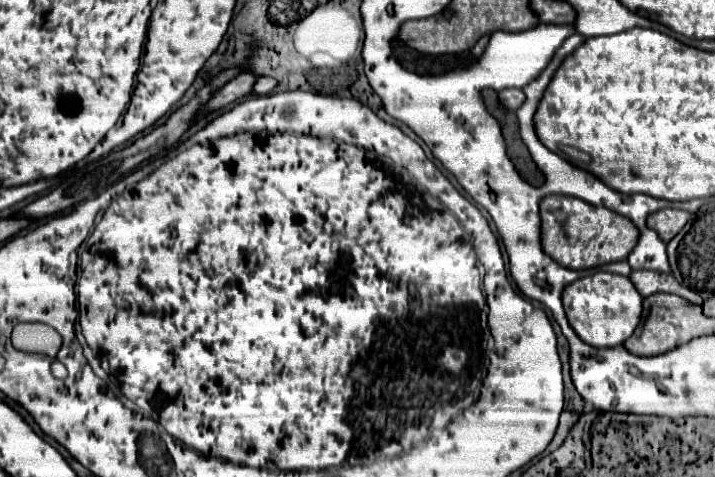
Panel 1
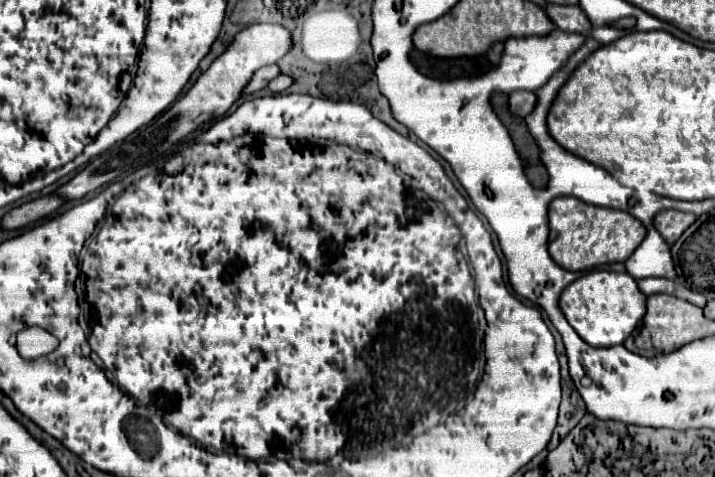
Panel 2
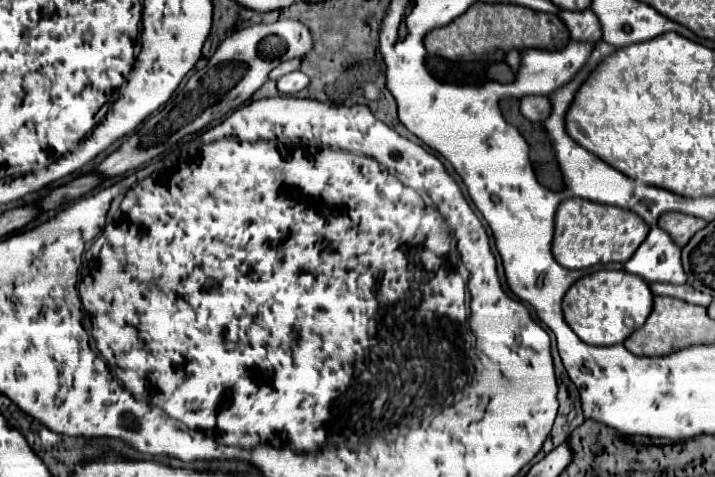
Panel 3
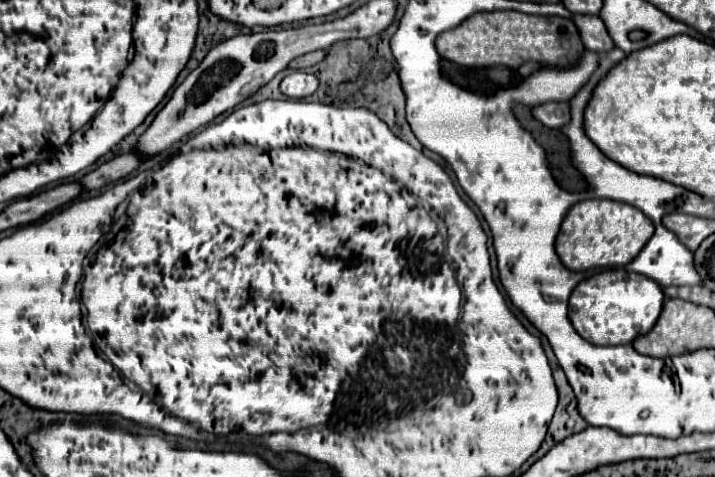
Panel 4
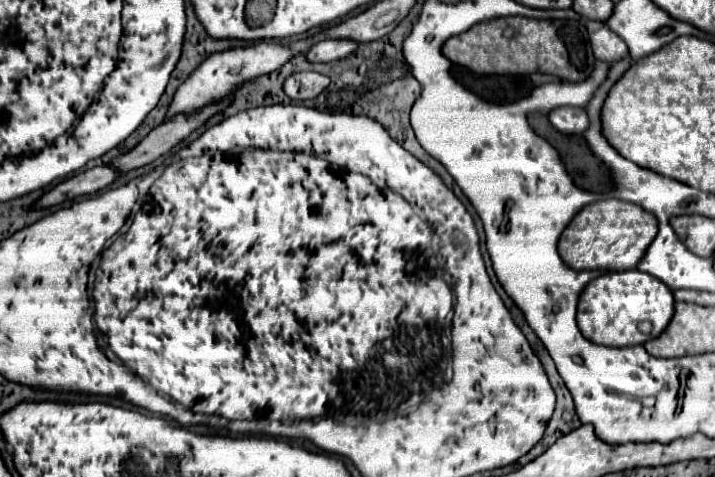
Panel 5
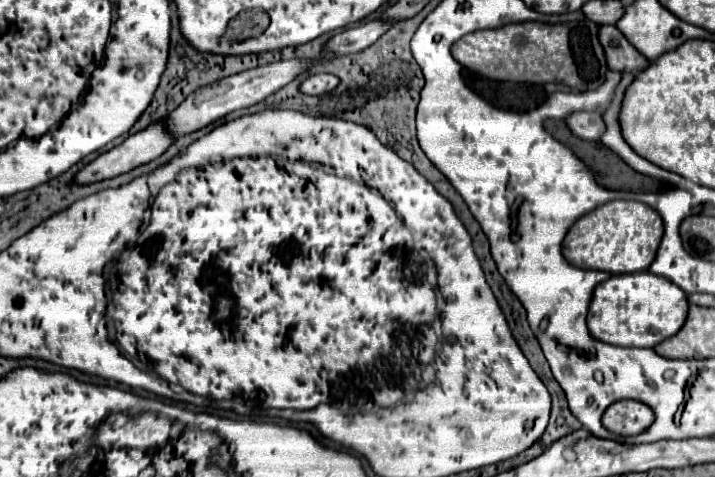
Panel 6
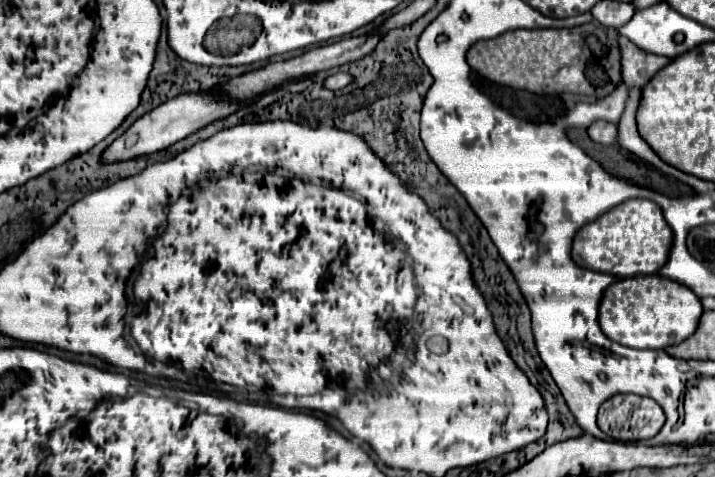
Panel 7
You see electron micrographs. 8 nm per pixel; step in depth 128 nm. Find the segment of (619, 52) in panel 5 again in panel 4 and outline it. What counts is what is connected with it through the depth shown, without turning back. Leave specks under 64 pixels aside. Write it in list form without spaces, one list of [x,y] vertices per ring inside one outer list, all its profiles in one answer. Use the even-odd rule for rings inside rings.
[[[576,14],[574,22],[580,30],[582,42],[586,46],[586,50],[592,52],[610,52],[614,48],[612,38],[608,36],[608,30],[602,22],[600,16],[592,16],[592,14]]]

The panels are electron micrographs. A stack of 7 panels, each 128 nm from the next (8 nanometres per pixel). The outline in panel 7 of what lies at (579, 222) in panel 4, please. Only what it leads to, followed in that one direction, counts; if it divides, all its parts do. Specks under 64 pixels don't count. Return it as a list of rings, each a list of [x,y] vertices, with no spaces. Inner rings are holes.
[[[632,198],[580,228],[580,238],[576,234],[572,244],[572,260],[582,268],[612,274],[616,278],[658,274],[658,270],[668,262],[672,242],[674,232],[670,230],[660,206],[646,198]]]

